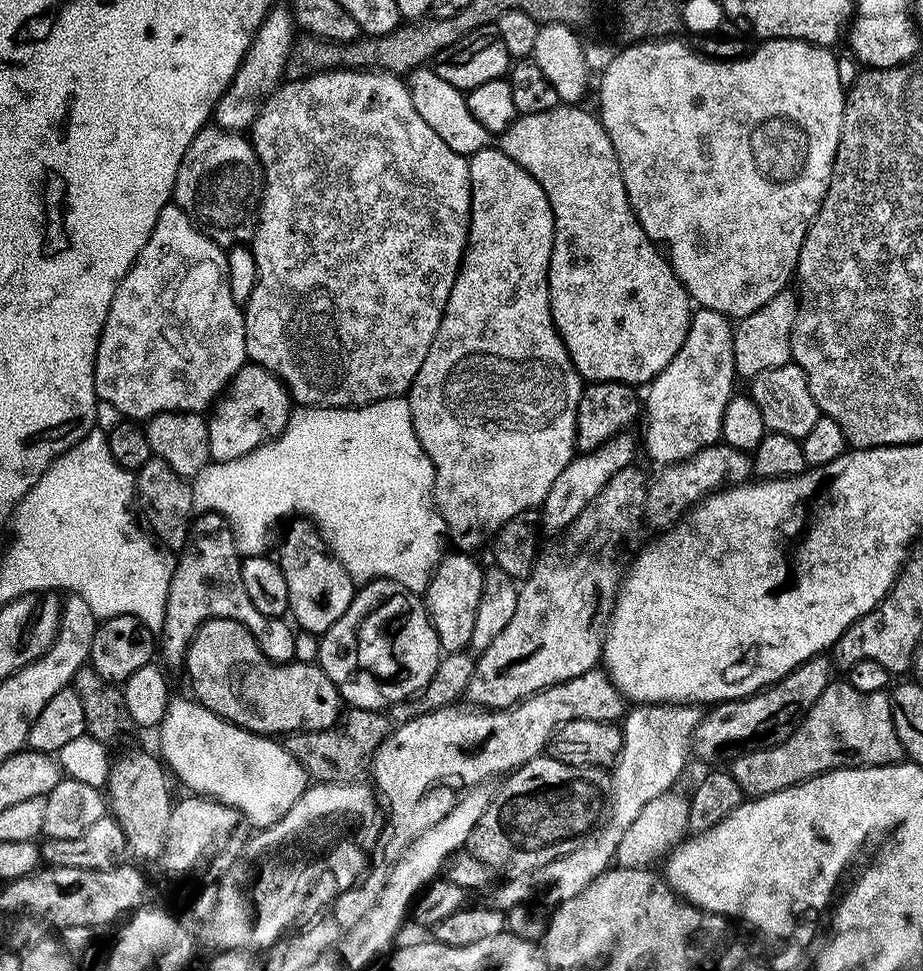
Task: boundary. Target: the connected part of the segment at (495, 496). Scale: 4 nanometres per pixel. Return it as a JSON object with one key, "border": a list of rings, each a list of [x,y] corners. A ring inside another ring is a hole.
{"border":[[[489,146],[474,153],[468,160],[468,181],[472,187],[472,201],[468,211],[468,243],[464,245],[460,269],[456,271],[450,298],[446,302],[444,313],[438,322],[438,330],[434,334],[434,342],[406,393],[414,434],[434,466],[436,508],[444,519],[445,529],[456,536],[480,536],[483,532],[499,533],[500,529],[510,523],[515,516],[539,509],[543,505],[558,474],[562,474],[562,470],[566,470],[568,463],[577,455],[578,402],[585,386],[580,371],[572,365],[572,359],[566,350],[560,331],[556,329],[550,310],[548,271],[554,242],[554,214],[542,186],[525,168],[518,166],[518,162],[506,158],[506,154],[502,154],[499,146]]]}

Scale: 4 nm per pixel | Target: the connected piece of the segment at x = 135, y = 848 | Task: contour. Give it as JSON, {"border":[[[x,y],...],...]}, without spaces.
{"border":[[[124,752],[117,760],[115,757],[111,761],[108,770],[106,804],[122,826],[127,855],[136,862],[159,861],[174,803],[174,795],[168,789],[169,773],[165,765],[153,756],[148,752]]]}

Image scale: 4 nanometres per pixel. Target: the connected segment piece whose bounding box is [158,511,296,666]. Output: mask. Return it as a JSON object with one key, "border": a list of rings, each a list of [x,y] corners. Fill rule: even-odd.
{"border":[[[205,511],[199,517],[198,528],[204,532],[212,532],[201,540],[193,539],[187,545],[188,553],[174,564],[168,601],[164,607],[164,623],[162,633],[164,640],[159,641],[158,648],[164,652],[163,663],[183,665],[184,655],[188,649],[188,641],[196,633],[196,629],[205,620],[217,616],[226,616],[229,620],[236,620],[244,625],[250,633],[251,639],[255,640],[257,648],[264,653],[264,657],[274,664],[286,664],[295,661],[295,636],[293,625],[284,618],[269,618],[258,614],[246,598],[246,590],[242,586],[242,553],[236,543],[235,536],[231,531],[216,532],[225,527],[226,521],[219,512]]]}

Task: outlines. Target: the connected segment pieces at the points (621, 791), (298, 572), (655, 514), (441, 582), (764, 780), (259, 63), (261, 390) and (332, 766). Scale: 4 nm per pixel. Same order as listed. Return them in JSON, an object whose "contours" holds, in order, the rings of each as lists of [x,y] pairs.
{"contours":[[[[649,704],[633,707],[623,717],[622,746],[611,765],[608,788],[606,784],[607,818],[570,853],[552,859],[546,866],[532,872],[530,877],[508,878],[512,880],[502,883],[493,892],[489,903],[507,912],[512,907],[529,903],[533,890],[538,892],[544,887],[548,888],[548,898],[553,904],[567,903],[577,897],[594,878],[606,872],[615,859],[619,842],[622,842],[622,837],[631,823],[638,818],[642,807],[651,799],[660,797],[662,793],[675,787],[674,782],[683,772],[686,758],[688,759],[690,754],[692,731],[698,726],[701,715],[699,707],[686,704]]],[[[307,523],[304,524],[298,525],[292,532],[293,538],[300,544],[286,549],[282,559],[288,587],[288,612],[297,629],[323,634],[330,630],[330,626],[334,626],[334,622],[338,622],[338,618],[342,618],[342,614],[346,614],[350,602],[357,594],[358,584],[336,557],[321,547],[321,537],[310,530]]],[[[723,442],[707,444],[693,456],[677,460],[659,469],[655,477],[651,477],[646,494],[645,521],[656,530],[667,530],[681,519],[693,506],[700,503],[710,492],[718,492],[725,486],[745,483],[753,475],[751,455],[739,452],[734,446]]],[[[452,552],[440,557],[440,563],[436,565],[431,573],[426,589],[426,607],[428,617],[432,619],[432,625],[436,631],[436,637],[440,639],[440,647],[445,653],[463,652],[472,643],[472,631],[474,630],[478,606],[484,589],[485,569],[472,556],[464,552]]],[[[846,682],[829,683],[828,688],[822,690],[818,702],[814,702],[812,709],[806,713],[799,728],[794,730],[794,734],[790,734],[790,738],[772,748],[758,748],[745,753],[745,756],[738,757],[730,765],[730,771],[732,777],[740,783],[740,789],[752,798],[800,784],[803,780],[831,772],[834,768],[877,768],[883,764],[901,763],[906,756],[889,693],[859,692]]],[[[273,7],[265,16],[264,21],[257,28],[252,38],[252,45],[244,53],[244,61],[240,64],[240,71],[232,77],[231,84],[216,101],[214,109],[215,127],[224,128],[227,132],[243,133],[251,129],[254,118],[260,113],[260,105],[276,91],[281,83],[280,75],[284,72],[284,63],[294,52],[294,21],[291,11],[287,7]]],[[[245,362],[232,376],[231,382],[215,401],[207,417],[211,459],[215,463],[225,464],[250,454],[259,444],[284,429],[289,411],[288,389],[281,384],[278,377],[262,366]]],[[[358,708],[349,711],[335,728],[321,732],[298,732],[289,735],[286,747],[295,756],[304,771],[316,782],[348,782],[366,765],[380,749],[380,743],[387,738],[390,731],[385,713],[371,708]]]]}

